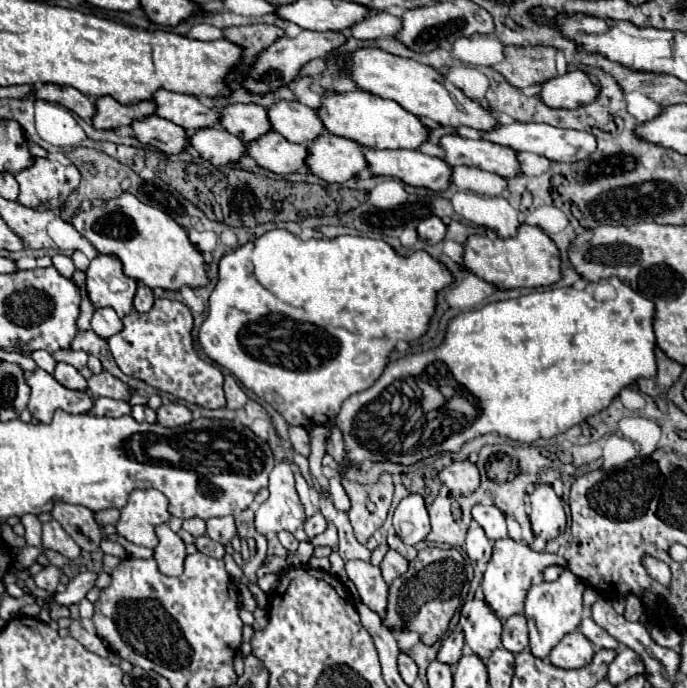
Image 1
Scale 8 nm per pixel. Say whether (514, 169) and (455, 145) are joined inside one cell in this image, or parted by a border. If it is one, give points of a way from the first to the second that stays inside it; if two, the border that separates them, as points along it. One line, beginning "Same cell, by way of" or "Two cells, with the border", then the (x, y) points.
Same cell, by way of (486, 149)

